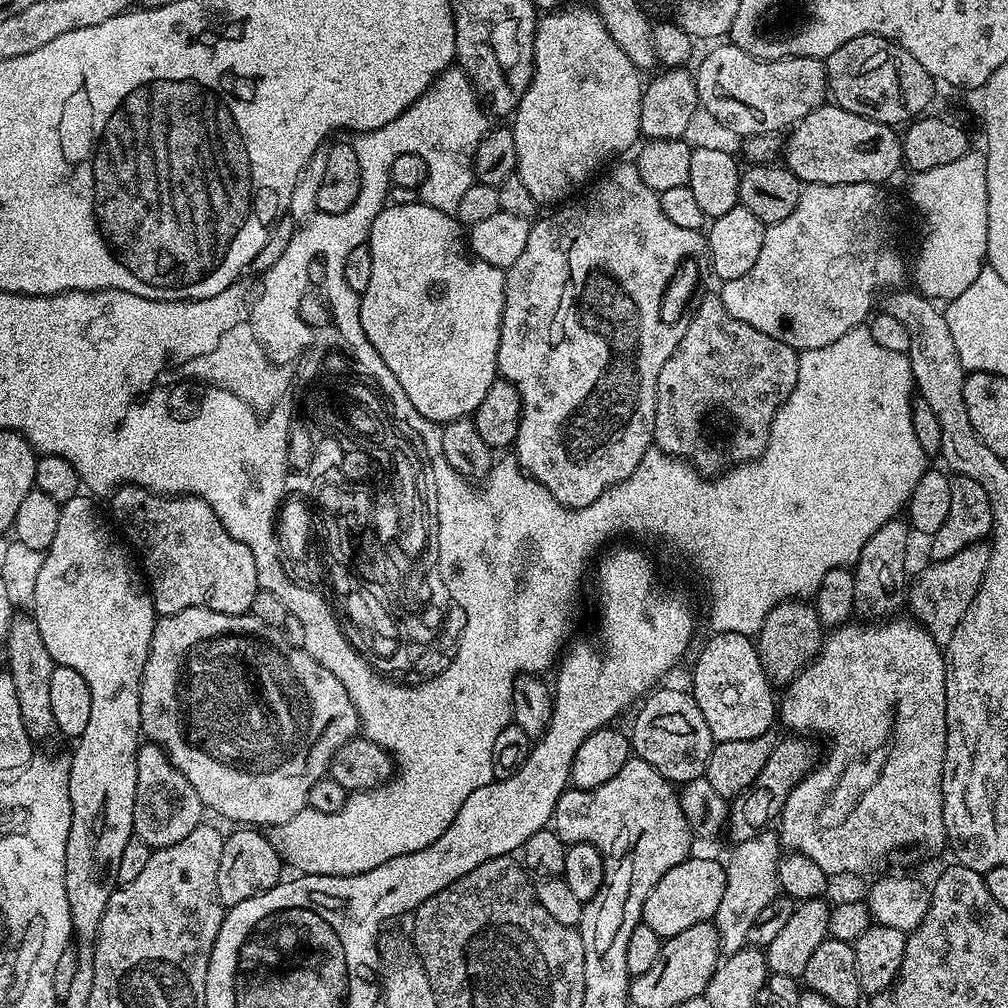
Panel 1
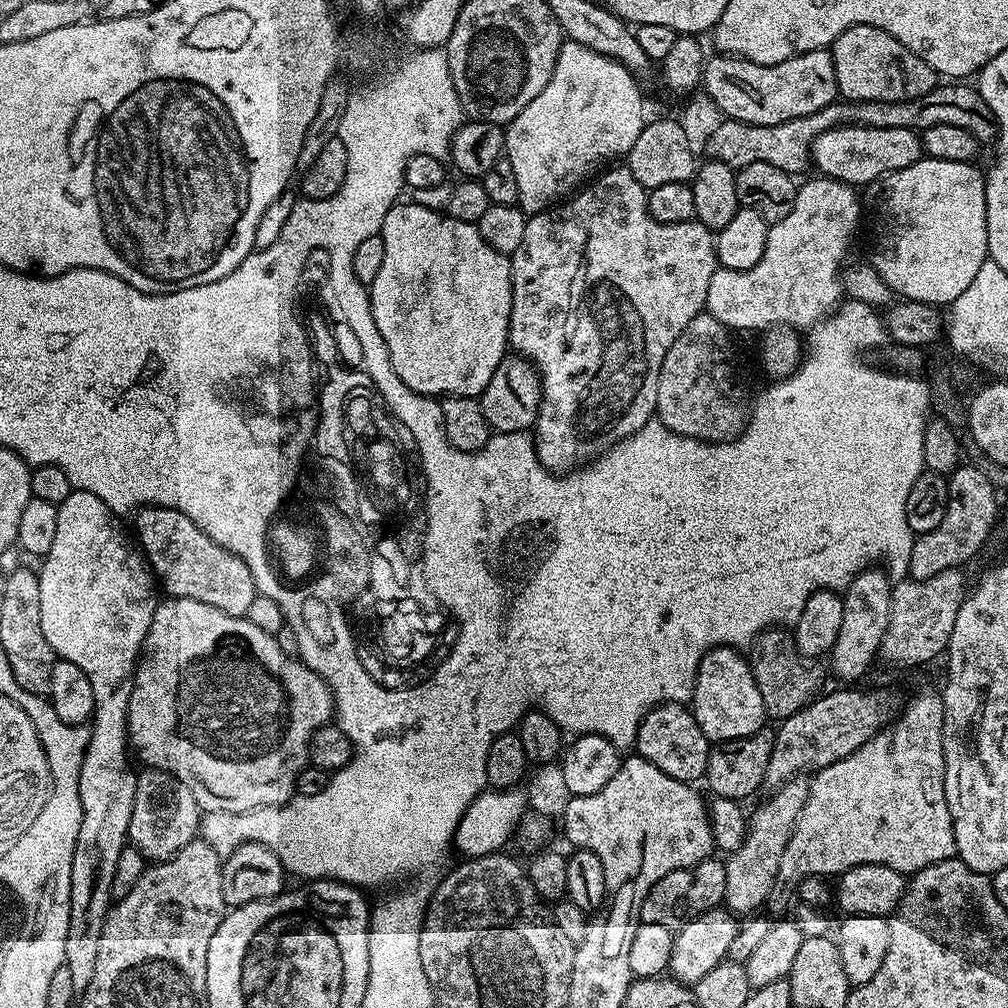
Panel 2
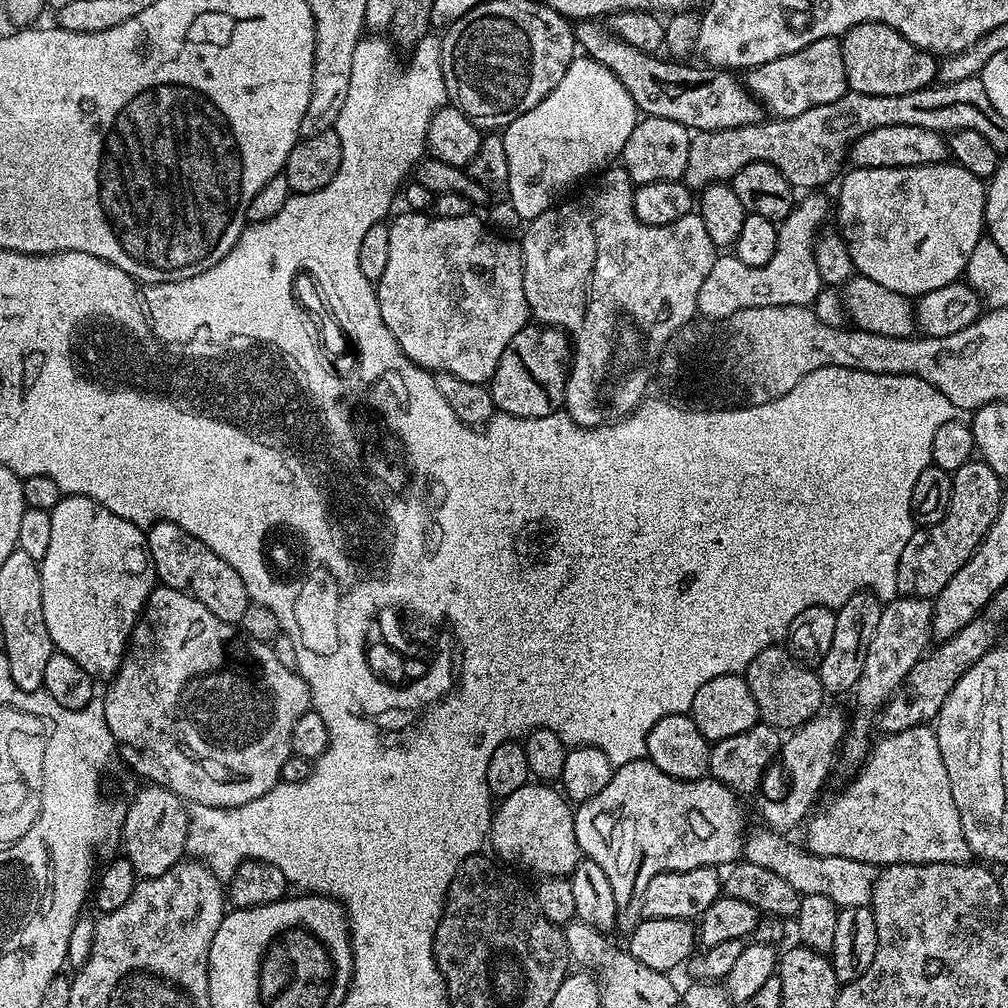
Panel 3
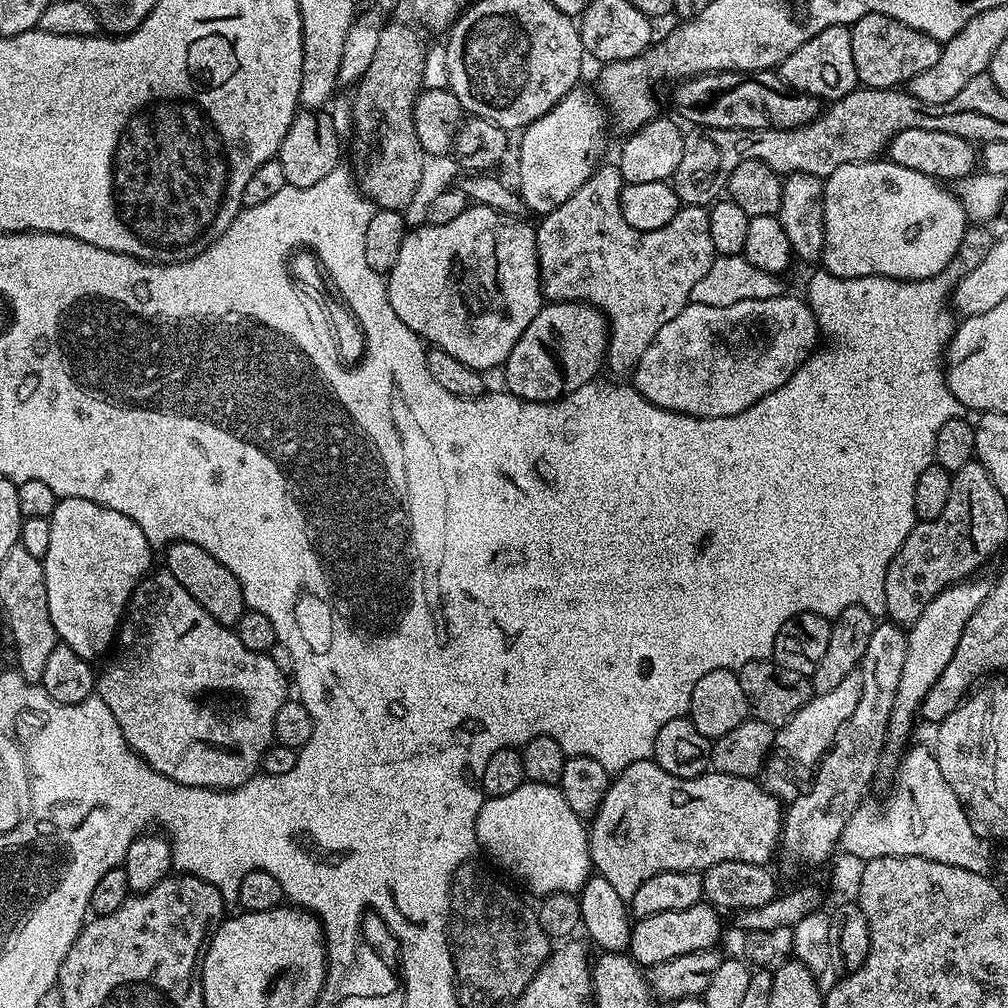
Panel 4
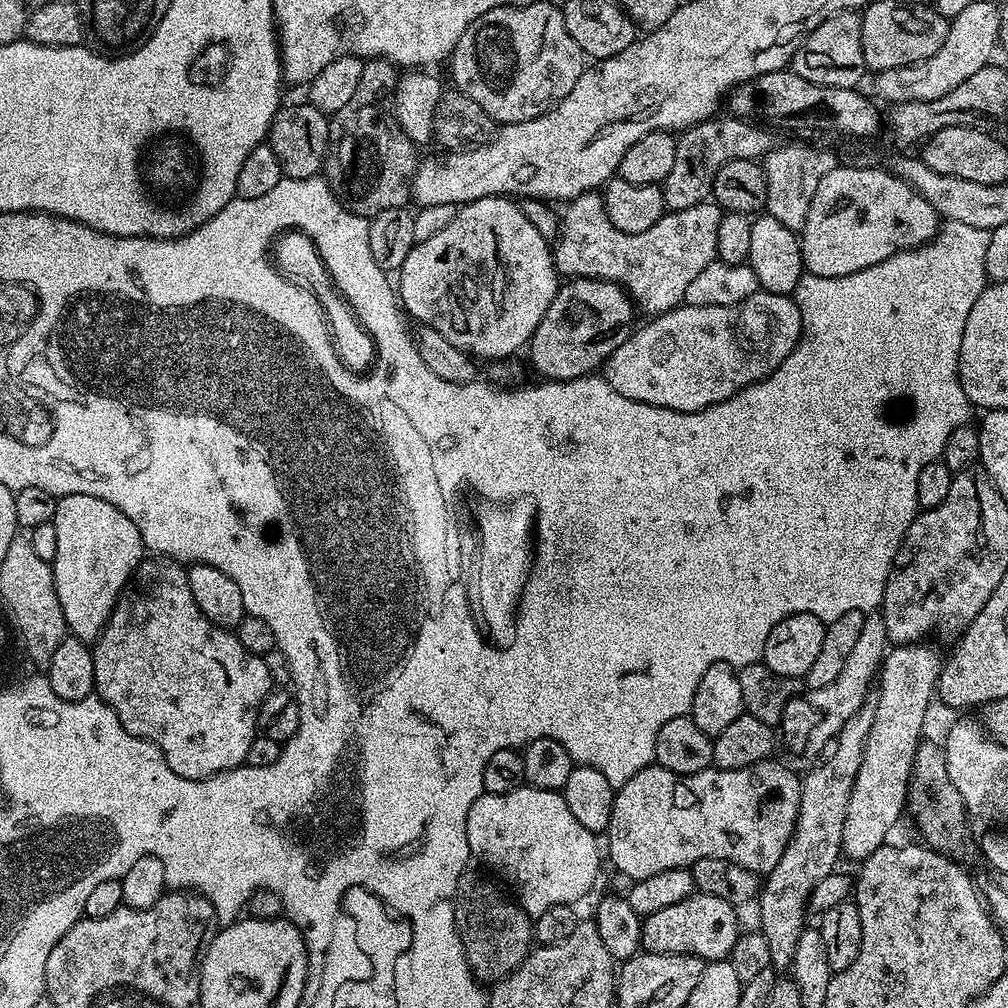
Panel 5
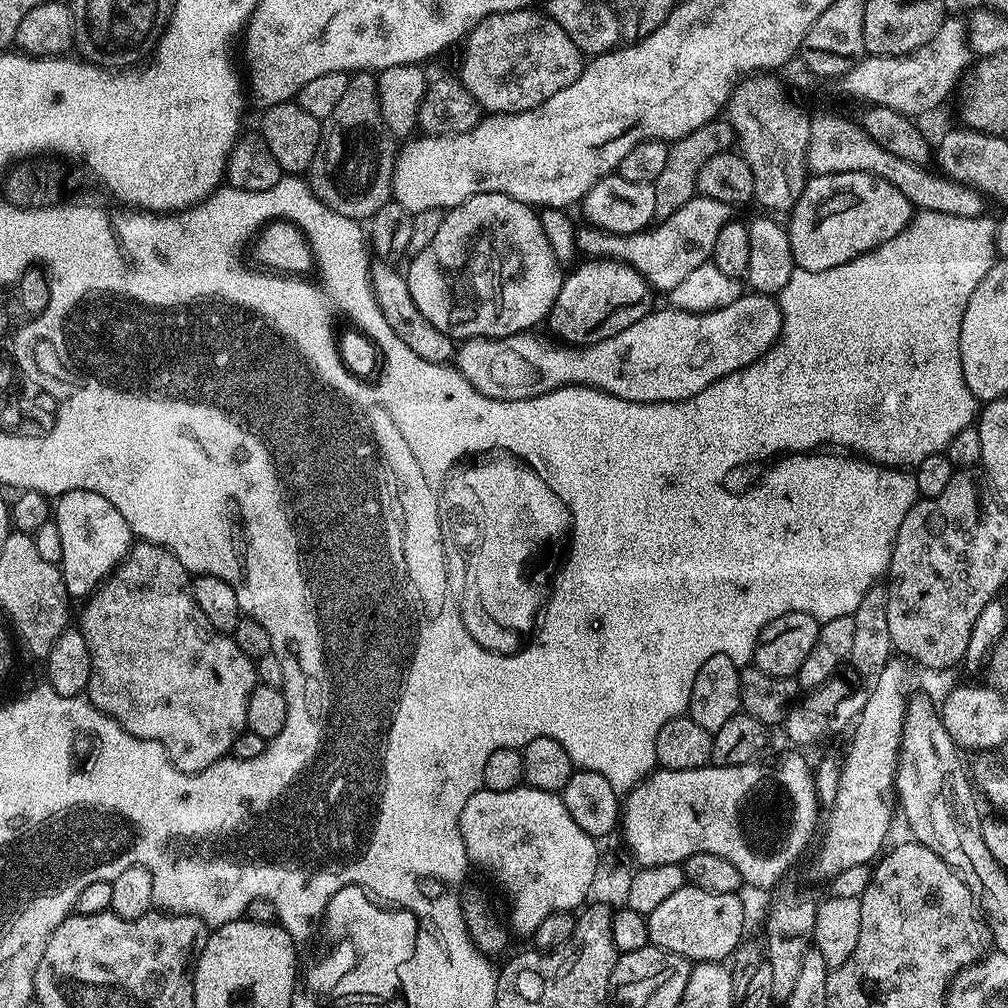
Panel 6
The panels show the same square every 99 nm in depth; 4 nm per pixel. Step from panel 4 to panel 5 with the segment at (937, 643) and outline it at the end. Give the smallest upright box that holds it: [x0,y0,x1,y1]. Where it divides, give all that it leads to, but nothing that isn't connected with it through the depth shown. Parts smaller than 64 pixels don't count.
[842,642,942,862]

